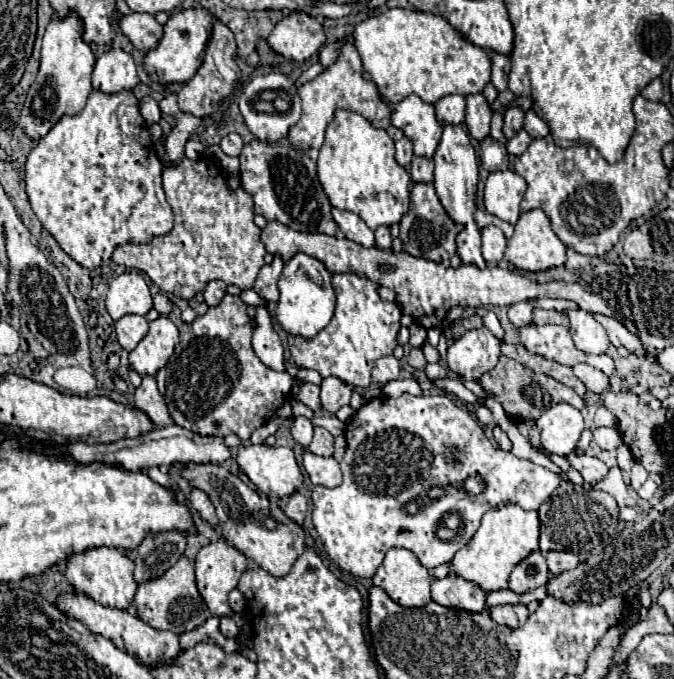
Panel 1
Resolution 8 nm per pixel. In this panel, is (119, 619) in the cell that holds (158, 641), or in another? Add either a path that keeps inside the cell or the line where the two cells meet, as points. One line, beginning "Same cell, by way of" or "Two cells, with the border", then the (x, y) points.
Same cell, by way of (128, 625)

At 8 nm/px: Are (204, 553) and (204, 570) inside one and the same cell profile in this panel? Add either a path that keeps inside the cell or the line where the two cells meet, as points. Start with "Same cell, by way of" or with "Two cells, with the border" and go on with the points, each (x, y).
Same cell, by way of (204, 561)

